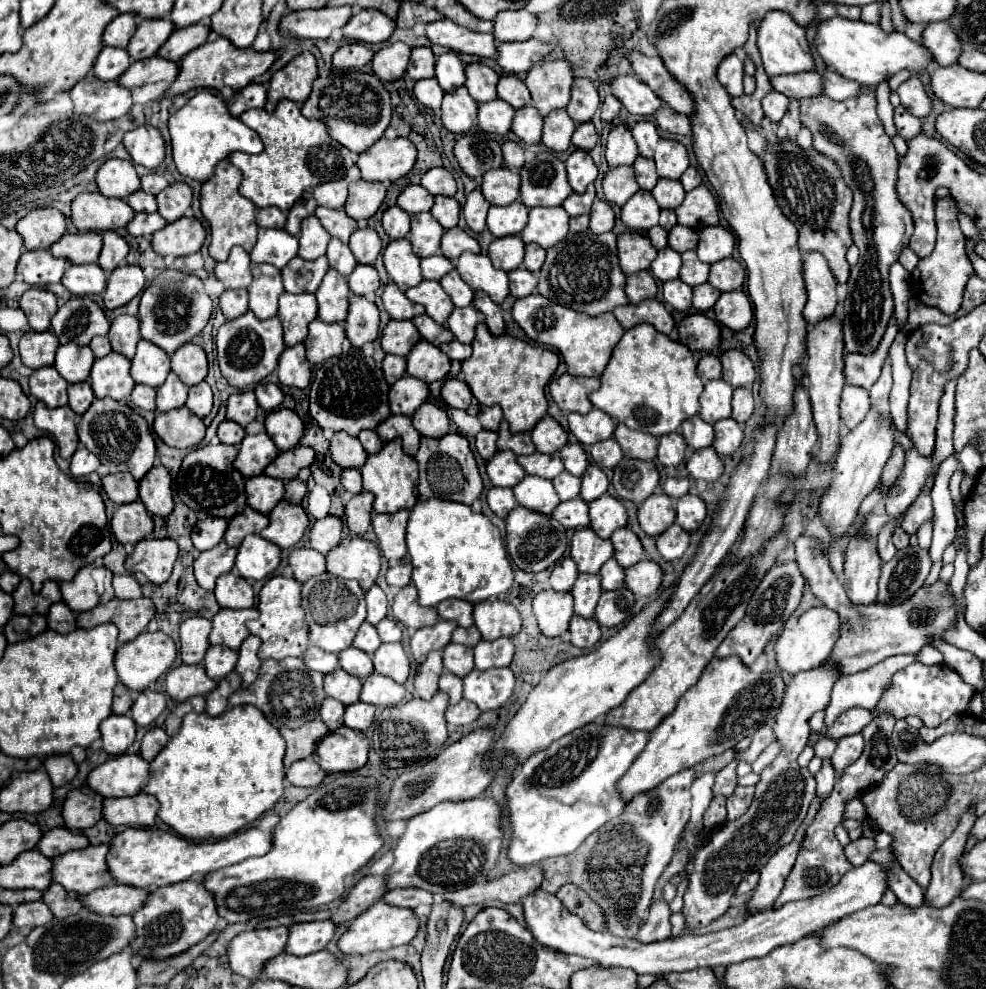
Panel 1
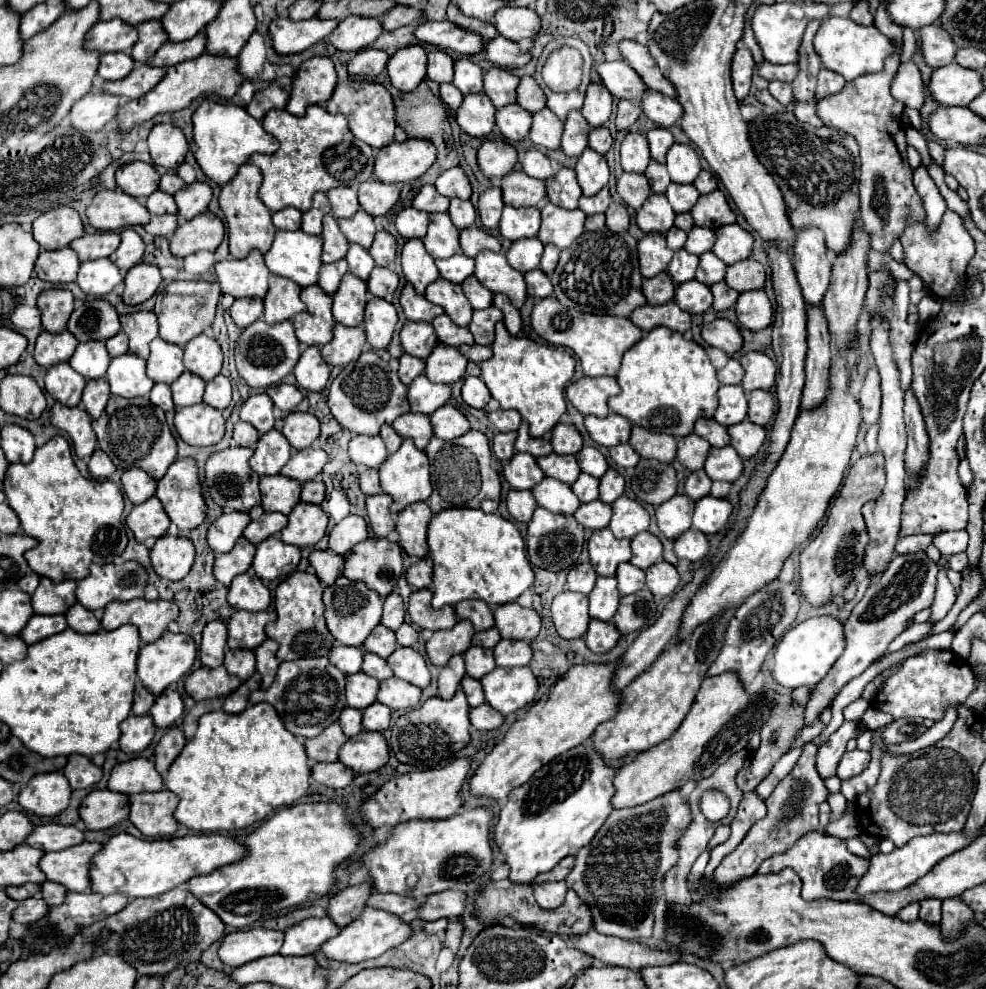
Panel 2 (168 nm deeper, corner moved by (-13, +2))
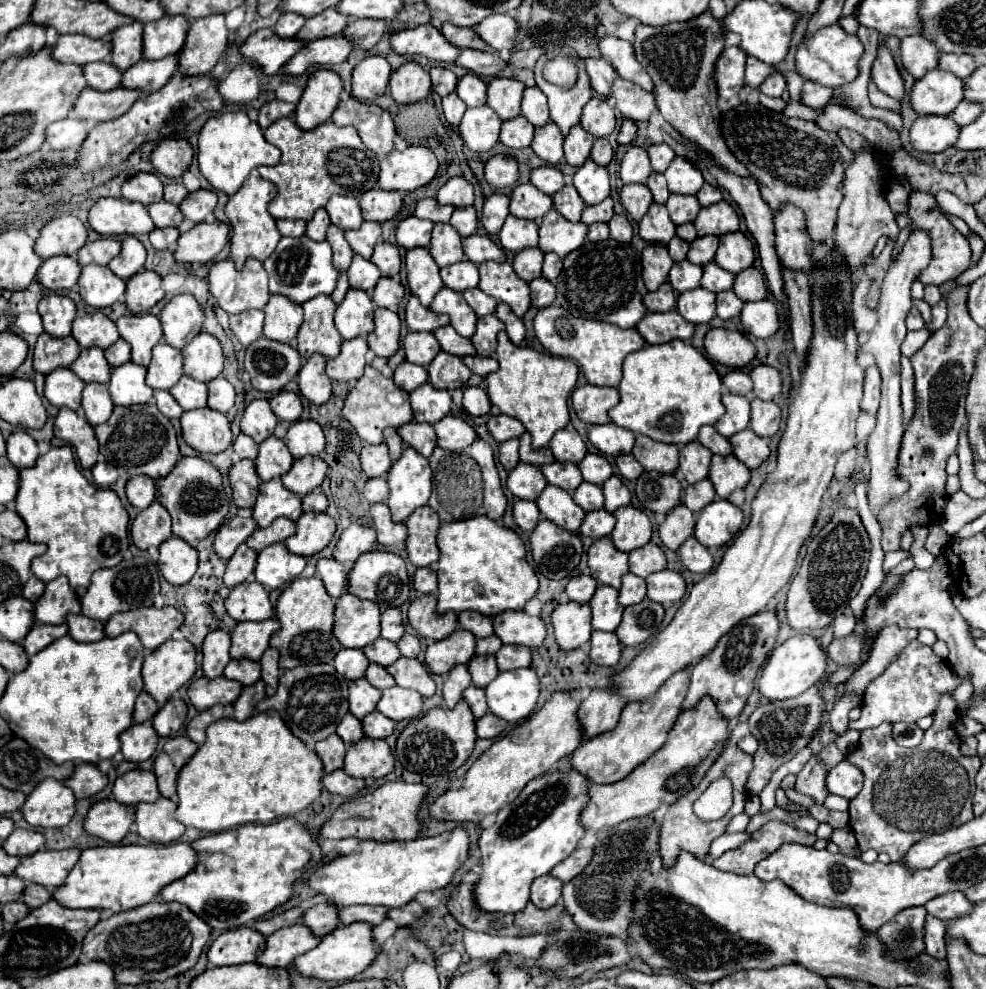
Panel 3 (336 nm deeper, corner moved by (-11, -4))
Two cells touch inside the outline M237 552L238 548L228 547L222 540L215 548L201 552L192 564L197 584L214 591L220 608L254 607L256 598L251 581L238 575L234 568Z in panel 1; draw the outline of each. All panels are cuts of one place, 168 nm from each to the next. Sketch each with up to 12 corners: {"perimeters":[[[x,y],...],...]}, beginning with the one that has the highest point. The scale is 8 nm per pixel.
{"perimeters":[[[222,540],[192,564],[197,584],[214,591],[235,570],[238,548]],[[235,570],[217,578],[220,608],[251,608],[251,581]]]}

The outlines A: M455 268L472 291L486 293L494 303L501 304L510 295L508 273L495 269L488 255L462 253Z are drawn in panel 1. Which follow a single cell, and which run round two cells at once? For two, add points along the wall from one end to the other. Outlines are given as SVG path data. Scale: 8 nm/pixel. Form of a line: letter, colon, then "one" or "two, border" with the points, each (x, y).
A: one

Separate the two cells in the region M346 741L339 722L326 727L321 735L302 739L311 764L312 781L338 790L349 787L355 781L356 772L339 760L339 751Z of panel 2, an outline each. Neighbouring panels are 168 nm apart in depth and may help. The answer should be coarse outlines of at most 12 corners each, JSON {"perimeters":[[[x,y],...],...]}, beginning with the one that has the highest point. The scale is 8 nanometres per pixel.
{"perimeters":[[[339,722],[303,738],[309,764],[339,760],[347,738]],[[340,760],[311,764],[312,781],[344,789],[357,774]]]}

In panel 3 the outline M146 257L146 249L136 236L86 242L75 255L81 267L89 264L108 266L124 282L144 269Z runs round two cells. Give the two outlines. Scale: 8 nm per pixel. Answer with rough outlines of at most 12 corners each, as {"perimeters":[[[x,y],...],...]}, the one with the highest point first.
{"perimeters":[[[136,236],[121,239],[107,266],[128,282],[144,269],[146,249]],[[121,239],[86,242],[75,258],[81,267],[107,266],[120,253]]]}

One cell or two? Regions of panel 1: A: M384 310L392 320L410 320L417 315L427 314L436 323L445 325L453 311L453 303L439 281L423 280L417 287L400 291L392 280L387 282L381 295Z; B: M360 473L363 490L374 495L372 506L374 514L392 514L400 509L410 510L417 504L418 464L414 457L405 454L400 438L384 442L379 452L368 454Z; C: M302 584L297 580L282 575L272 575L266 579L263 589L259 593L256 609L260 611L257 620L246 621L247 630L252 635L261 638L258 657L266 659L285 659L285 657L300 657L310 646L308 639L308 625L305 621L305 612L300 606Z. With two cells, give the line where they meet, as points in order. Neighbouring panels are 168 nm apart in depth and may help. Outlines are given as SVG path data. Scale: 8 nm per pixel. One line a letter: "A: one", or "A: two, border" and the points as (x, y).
A: two, border (405, 292), (404, 294), (412, 302), (419, 303), (426, 313)
B: one
C: one

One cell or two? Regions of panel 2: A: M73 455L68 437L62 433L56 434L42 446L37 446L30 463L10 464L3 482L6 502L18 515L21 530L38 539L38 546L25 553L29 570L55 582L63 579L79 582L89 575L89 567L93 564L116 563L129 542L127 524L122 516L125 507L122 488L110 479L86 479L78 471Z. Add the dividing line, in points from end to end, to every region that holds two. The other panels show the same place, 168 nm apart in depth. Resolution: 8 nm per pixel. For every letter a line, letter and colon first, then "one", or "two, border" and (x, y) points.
A: one

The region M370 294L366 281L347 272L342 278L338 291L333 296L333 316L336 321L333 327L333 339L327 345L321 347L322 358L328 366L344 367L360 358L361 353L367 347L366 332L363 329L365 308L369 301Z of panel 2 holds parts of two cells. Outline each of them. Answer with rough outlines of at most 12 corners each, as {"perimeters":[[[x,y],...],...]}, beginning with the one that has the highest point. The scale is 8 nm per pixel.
{"perimeters":[[[347,272],[333,296],[335,321],[363,326],[366,281]],[[336,322],[333,339],[321,347],[328,366],[344,367],[367,347],[363,326]]]}

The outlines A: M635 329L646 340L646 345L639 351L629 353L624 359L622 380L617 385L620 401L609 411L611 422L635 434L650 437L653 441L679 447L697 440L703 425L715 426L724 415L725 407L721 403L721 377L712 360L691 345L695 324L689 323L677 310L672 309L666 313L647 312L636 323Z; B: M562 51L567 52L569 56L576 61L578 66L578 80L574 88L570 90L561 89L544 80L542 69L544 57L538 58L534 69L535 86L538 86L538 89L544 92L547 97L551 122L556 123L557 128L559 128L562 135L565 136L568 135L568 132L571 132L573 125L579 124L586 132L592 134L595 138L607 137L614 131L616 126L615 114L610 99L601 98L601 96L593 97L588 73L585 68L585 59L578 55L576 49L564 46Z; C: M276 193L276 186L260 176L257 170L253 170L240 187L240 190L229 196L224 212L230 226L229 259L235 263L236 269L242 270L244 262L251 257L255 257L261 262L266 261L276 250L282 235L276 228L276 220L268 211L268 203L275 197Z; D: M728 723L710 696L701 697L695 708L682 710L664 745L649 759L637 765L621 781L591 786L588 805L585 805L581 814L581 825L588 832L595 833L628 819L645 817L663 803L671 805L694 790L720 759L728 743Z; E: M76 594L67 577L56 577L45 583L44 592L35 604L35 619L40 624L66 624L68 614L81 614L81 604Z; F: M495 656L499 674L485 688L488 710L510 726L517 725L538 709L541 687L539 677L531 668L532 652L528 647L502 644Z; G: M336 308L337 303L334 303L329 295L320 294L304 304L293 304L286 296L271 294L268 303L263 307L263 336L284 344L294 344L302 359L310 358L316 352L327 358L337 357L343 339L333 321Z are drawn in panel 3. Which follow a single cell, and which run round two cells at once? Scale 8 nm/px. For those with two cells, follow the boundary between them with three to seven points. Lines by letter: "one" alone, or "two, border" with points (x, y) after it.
A: two, border (689, 341), (682, 338), (671, 338), (666, 342), (646, 344)
B: two, border (593, 98), (582, 108), (579, 124)
C: one
D: one
E: one
F: two, border (530, 667), (525, 666), (499, 672)
G: two, border (301, 304), (302, 322), (297, 329), (294, 343)

